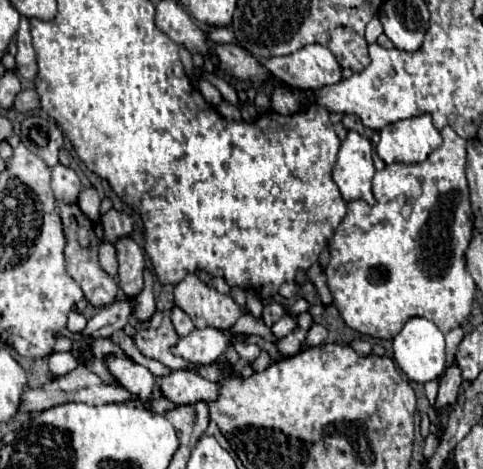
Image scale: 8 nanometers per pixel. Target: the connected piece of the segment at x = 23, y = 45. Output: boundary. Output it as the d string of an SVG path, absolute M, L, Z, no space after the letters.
M20 19L20 29L18 29L18 53L16 53L16 69L18 73L28 79L34 81L38 75L38 63L36 63L36 51L32 47L32 39L30 39L30 25L28 19Z

